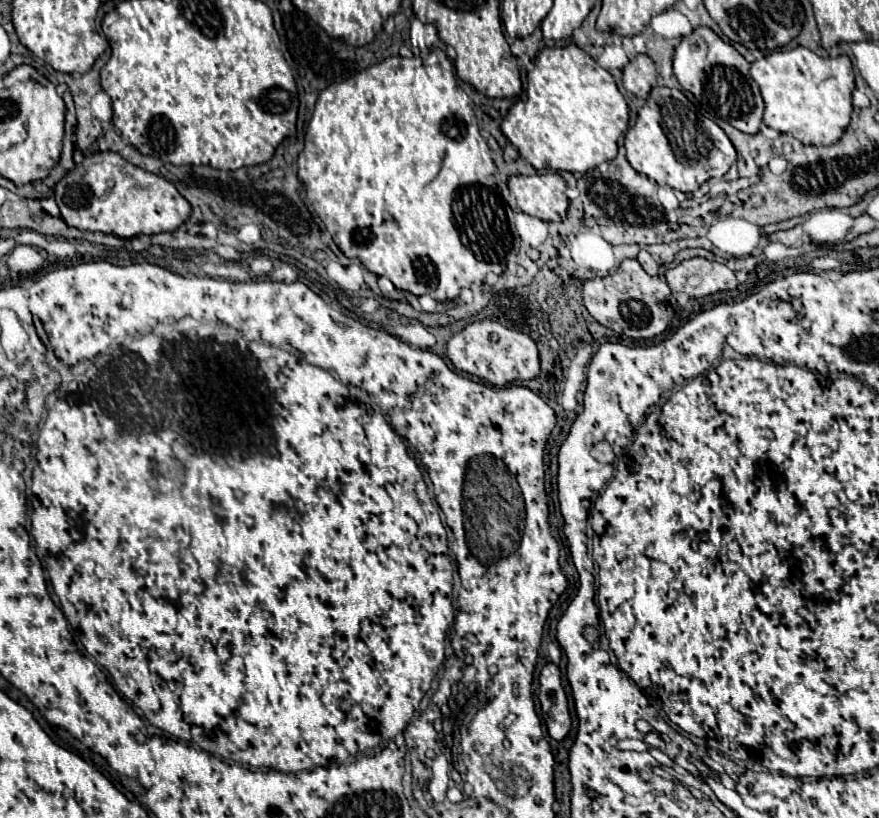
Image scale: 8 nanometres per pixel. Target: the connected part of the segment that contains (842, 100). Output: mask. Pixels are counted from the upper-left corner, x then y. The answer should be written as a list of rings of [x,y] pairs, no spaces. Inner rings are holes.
[[[807,47],[774,50],[771,55],[751,63],[751,77],[759,85],[765,101],[763,123],[767,127],[789,133],[803,145],[815,147],[835,145],[845,133],[853,113],[851,93],[855,89],[853,67],[847,55],[823,59]]]

